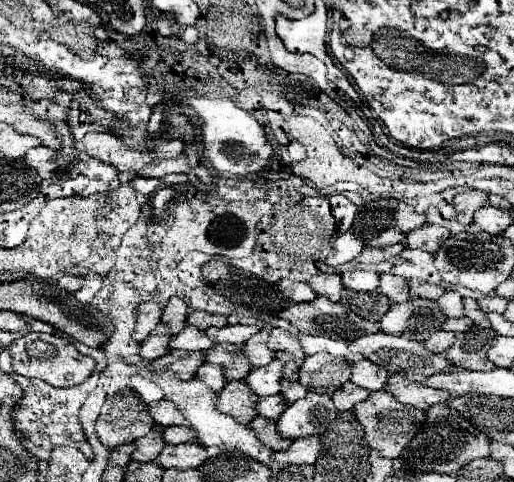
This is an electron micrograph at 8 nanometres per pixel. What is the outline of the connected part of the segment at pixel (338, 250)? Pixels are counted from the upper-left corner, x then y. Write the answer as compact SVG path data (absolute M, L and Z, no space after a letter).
M344 232L332 244L332 248L326 256L326 264L338 266L338 264L344 264L344 262L352 262L364 250L364 246L366 244L354 232Z

